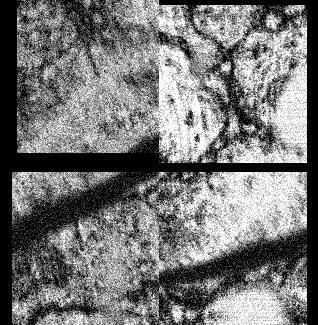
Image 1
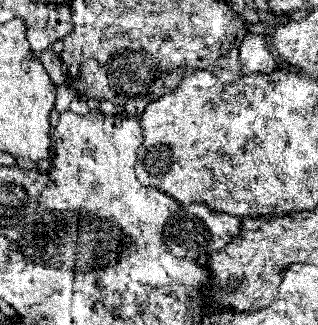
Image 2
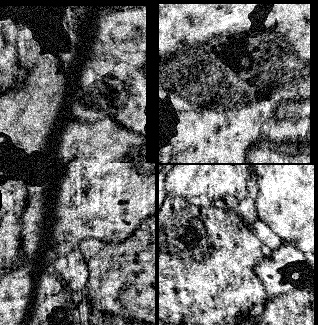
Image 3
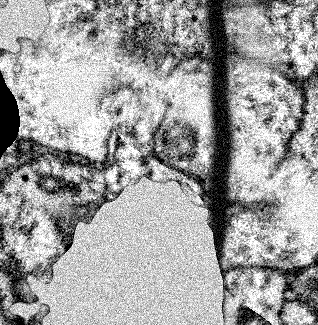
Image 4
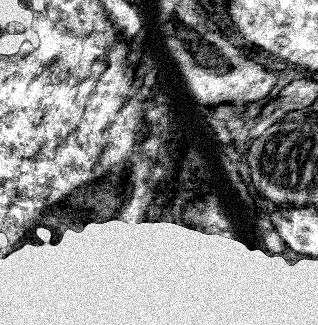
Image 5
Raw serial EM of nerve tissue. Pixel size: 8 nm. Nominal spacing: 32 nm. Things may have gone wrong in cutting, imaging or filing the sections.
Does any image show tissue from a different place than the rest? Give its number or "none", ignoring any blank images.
5

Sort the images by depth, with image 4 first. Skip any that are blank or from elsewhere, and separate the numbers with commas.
4, 3, 2, 1

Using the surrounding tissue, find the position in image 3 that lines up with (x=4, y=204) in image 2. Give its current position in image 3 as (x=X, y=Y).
(x=296, y=98)

